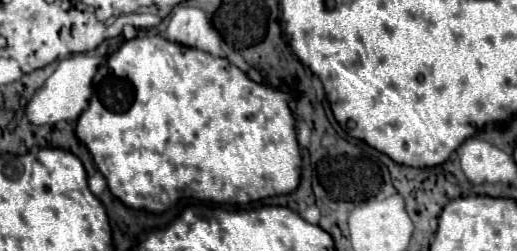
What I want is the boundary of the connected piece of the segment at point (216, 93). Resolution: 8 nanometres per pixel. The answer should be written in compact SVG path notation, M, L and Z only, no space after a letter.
M143 36L143 38L133 38L125 44L119 46L119 50L115 50L109 58L107 64L103 64L97 74L95 74L95 94L89 100L87 110L81 114L81 118L77 120L77 136L81 142L85 142L85 146L89 148L97 168L101 170L101 174L107 178L109 190L129 208L137 208L137 210L147 210L151 214L161 214L167 208L175 206L181 198L195 198L195 200L207 200L218 205L241 204L249 205L255 200L267 198L267 196L279 196L279 194L291 194L297 190L299 182L301 182L301 150L299 150L299 142L297 142L297 128L295 128L295 116L289 108L291 100L297 100L297 92L293 90L285 90L281 86L271 86L267 82L253 82L247 72L243 72L241 68L233 66L227 58L215 58L209 52L199 52L195 48L183 48L163 36Z

